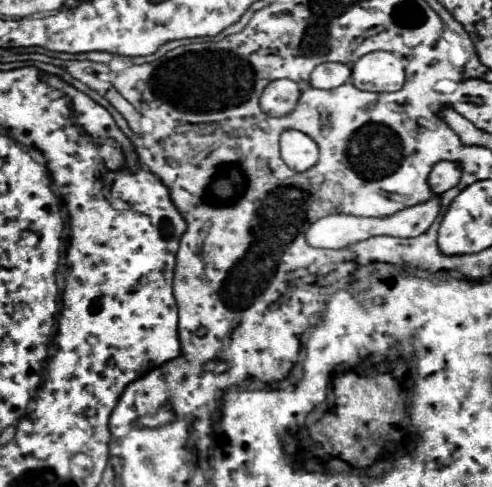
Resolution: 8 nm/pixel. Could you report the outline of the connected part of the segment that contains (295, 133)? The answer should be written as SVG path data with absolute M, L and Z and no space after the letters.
M283 130L279 138L283 162L297 172L309 170L319 156L319 148L311 136L301 130Z

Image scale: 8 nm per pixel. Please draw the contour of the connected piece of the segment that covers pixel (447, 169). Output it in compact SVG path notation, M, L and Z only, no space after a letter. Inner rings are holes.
M439 162L429 174L429 184L433 186L435 194L443 194L457 184L457 178L461 178L461 170L457 170L453 162Z

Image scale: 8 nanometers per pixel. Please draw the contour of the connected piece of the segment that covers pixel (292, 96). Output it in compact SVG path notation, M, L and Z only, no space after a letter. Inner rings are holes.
M273 80L261 94L261 108L273 116L285 116L293 106L297 106L297 98L301 96L301 88L291 80Z

